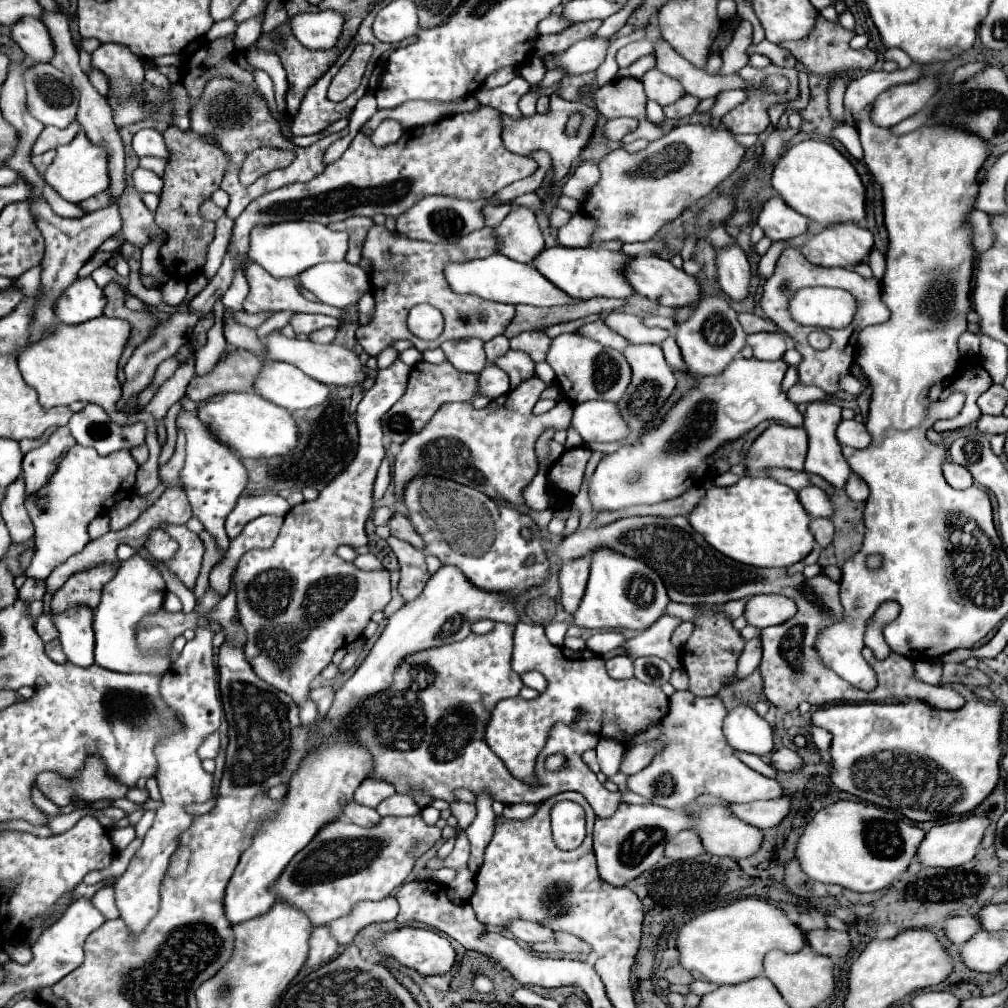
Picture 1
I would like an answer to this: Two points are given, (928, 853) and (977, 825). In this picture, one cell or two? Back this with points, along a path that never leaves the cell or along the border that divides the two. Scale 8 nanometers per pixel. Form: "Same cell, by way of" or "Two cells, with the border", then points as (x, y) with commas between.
Same cell, by way of (953, 842)

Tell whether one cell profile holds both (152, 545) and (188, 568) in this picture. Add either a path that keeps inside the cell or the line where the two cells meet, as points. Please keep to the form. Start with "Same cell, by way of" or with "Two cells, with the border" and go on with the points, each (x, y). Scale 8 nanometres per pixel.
Two cells, with the border (156, 561), (170, 561), (179, 550), (178, 542), (167, 532), (158, 528)

